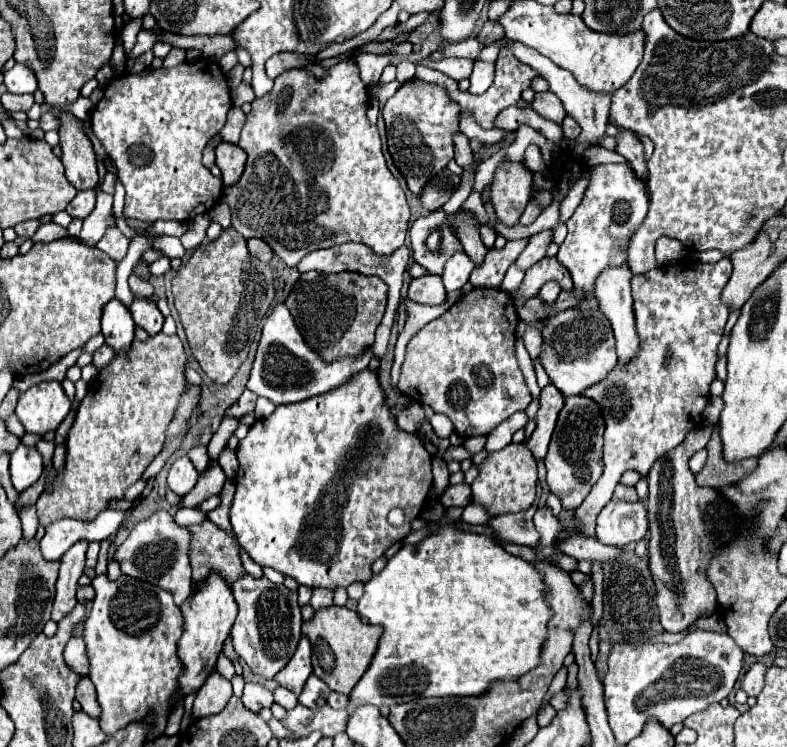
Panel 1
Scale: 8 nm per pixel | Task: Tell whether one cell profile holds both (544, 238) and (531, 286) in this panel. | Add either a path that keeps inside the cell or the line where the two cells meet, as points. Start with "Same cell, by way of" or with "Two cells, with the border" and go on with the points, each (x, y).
Two cells, with the border (525, 272), (527, 272), (531, 267), (533, 267), (533, 265), (535, 265), (537, 261), (540, 261), (541, 259), (543, 259), (543, 257), (546, 256)

